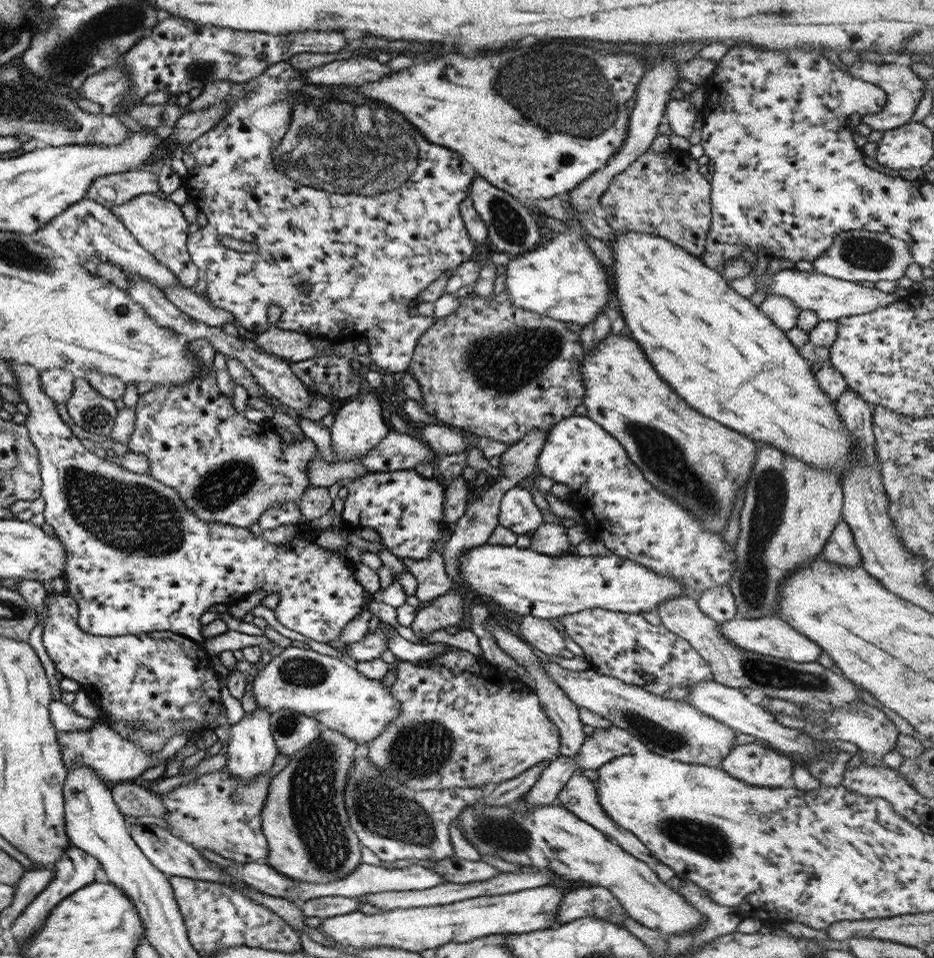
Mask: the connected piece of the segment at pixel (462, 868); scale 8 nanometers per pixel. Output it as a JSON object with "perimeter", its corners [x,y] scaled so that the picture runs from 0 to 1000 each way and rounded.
{"perimeter":[[[486,891],[474,898],[466,898],[461,908],[472,913],[478,921],[485,923],[524,919],[535,911],[532,906],[515,898],[502,899],[491,897]]]}

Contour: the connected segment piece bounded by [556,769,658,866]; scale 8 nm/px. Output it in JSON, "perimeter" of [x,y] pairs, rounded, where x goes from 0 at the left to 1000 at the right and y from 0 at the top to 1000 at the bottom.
{"perimeter":[[[624,803],[613,805],[609,815],[596,829],[596,835],[602,843],[612,848],[618,854],[625,856],[637,866],[663,882],[676,894],[691,900],[694,904],[700,904],[704,900],[698,889],[678,871],[663,865],[658,858],[645,847],[639,834],[637,818],[634,818],[623,809]]]}

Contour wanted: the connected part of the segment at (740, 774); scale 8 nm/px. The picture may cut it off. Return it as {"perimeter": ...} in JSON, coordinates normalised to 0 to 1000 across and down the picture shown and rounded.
{"perimeter":[[[803,775],[786,778],[770,800],[771,804],[776,804],[781,810],[798,818],[832,823],[840,814],[847,813],[849,797],[845,789],[822,779]]]}

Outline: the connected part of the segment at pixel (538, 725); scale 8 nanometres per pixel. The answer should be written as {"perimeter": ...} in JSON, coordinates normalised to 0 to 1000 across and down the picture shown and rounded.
{"perimeter":[[[481,675],[472,683],[455,688],[453,691],[427,690],[424,695],[424,707],[415,711],[415,715],[415,721],[422,731],[426,733],[426,741],[428,742],[422,752],[418,752],[400,771],[390,777],[391,781],[393,781],[392,791],[397,799],[401,800],[401,803],[406,803],[408,807],[414,809],[421,815],[429,817],[434,824],[440,826],[474,826],[478,824],[517,822],[521,818],[532,819],[537,815],[555,810],[558,806],[573,797],[590,795],[594,793],[594,790],[599,789],[599,765],[596,759],[586,749],[586,746],[578,738],[575,725],[564,715],[542,709],[539,703],[530,699],[530,696],[521,692],[516,686],[507,685],[491,676]]]}

